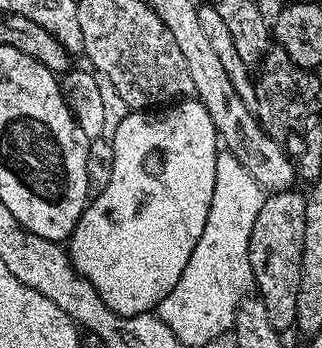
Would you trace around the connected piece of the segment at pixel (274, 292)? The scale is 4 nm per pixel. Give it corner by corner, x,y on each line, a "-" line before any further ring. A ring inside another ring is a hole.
288,188
282,193
270,193
263,200
250,240
250,262
256,293
268,311
268,320
272,327
279,331
293,330
298,319
296,303
300,295
302,274
306,197
294,192
293,188

